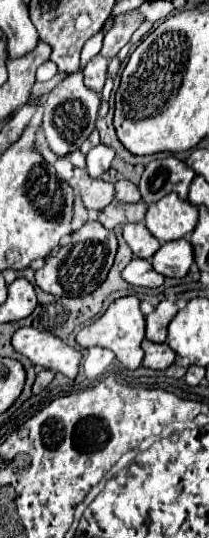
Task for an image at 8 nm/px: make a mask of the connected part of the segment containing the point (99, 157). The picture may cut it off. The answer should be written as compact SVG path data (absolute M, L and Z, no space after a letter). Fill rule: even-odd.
M103 144L91 148L91 150L87 152L87 160L85 160L85 162L87 162L85 168L87 168L89 176L91 176L91 178L101 178L101 176L109 170L113 158L115 158L115 152L113 152L111 148L103 146Z

